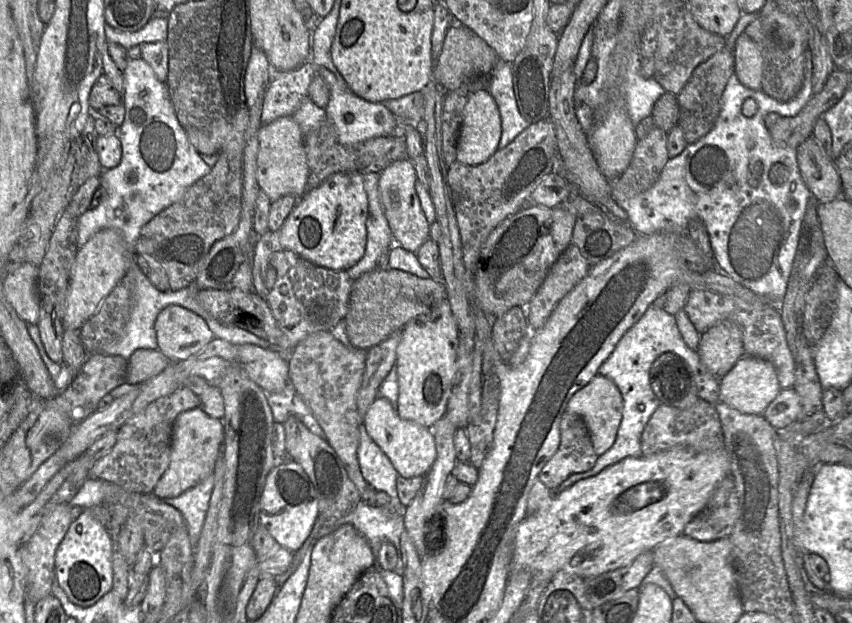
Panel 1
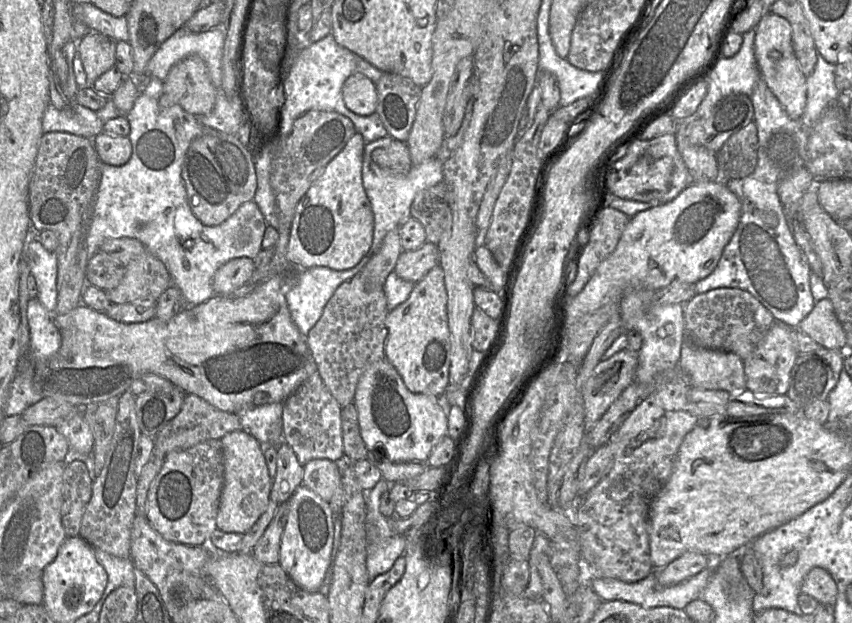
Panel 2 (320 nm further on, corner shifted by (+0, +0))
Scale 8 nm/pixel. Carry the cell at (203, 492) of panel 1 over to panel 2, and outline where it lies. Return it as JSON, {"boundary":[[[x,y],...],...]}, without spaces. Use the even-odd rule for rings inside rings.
{"boundary":[[[276,402],[234,413],[239,416],[242,429],[254,436],[263,446],[269,445],[270,428],[282,420],[283,403]]]}

